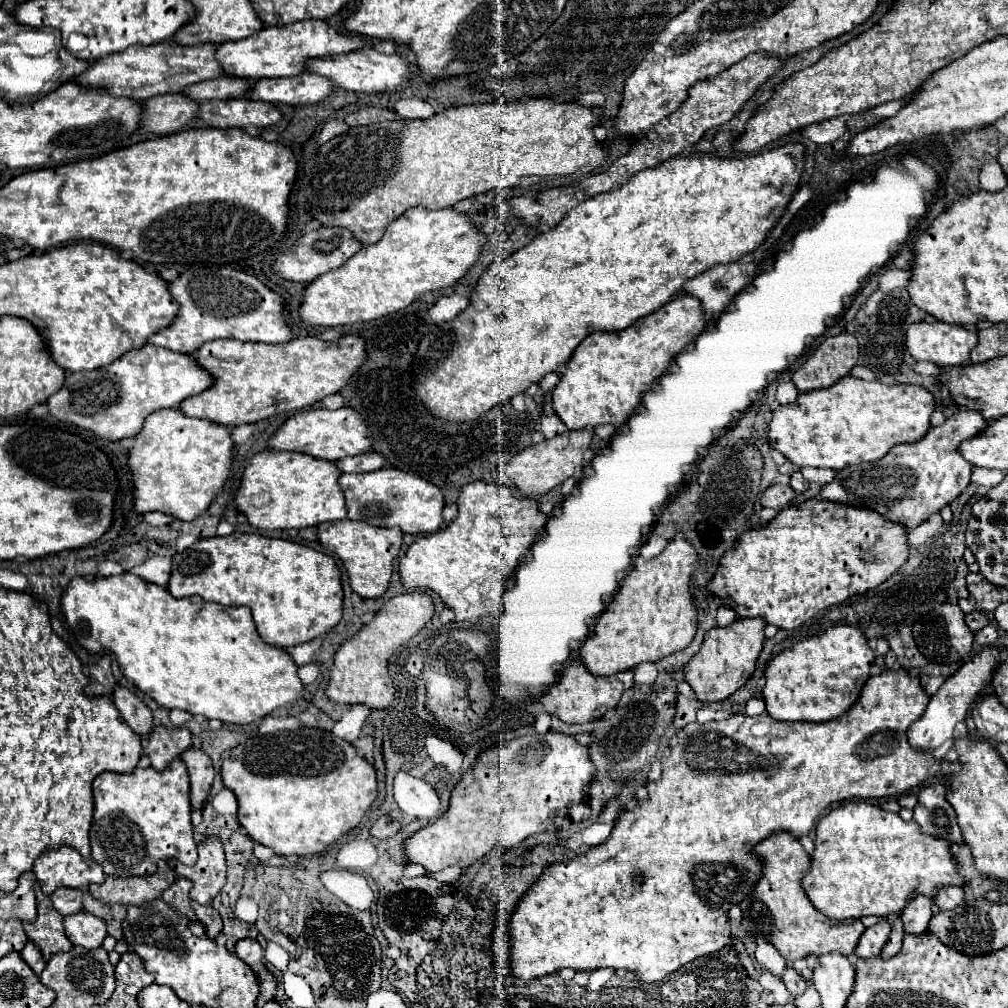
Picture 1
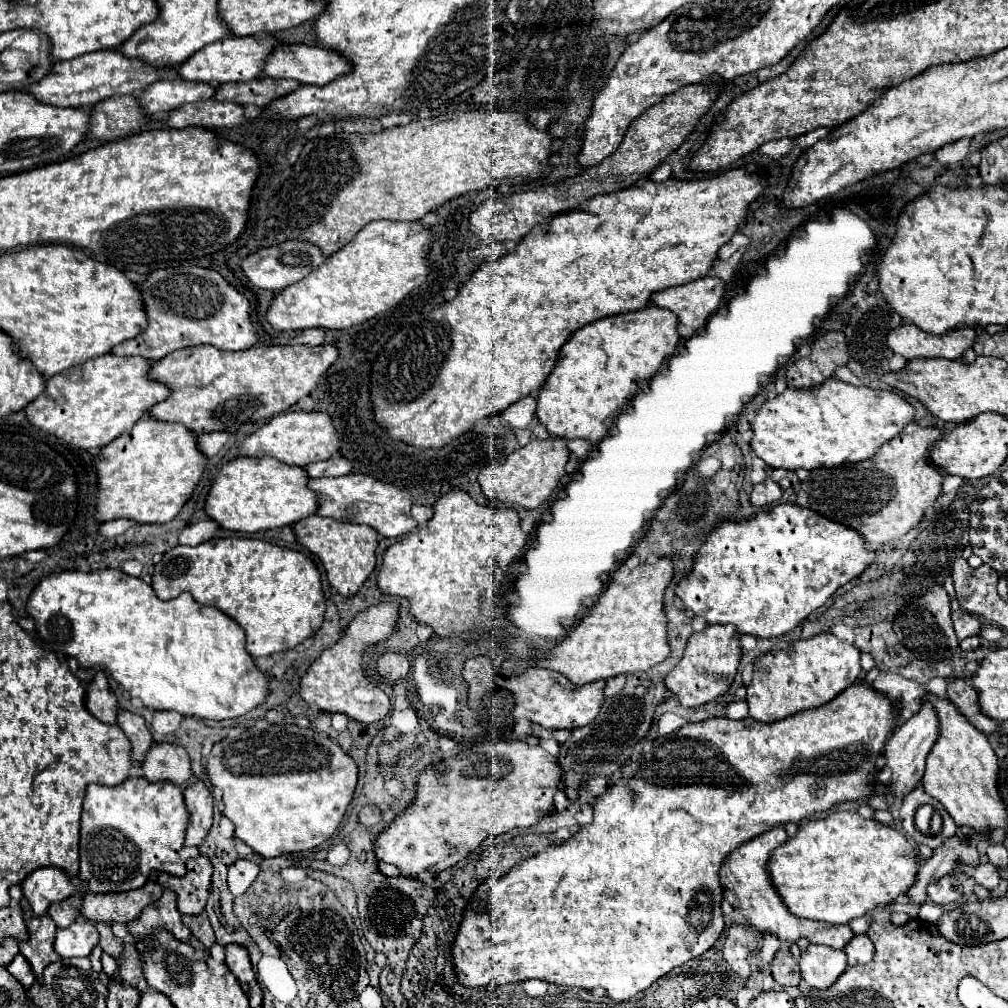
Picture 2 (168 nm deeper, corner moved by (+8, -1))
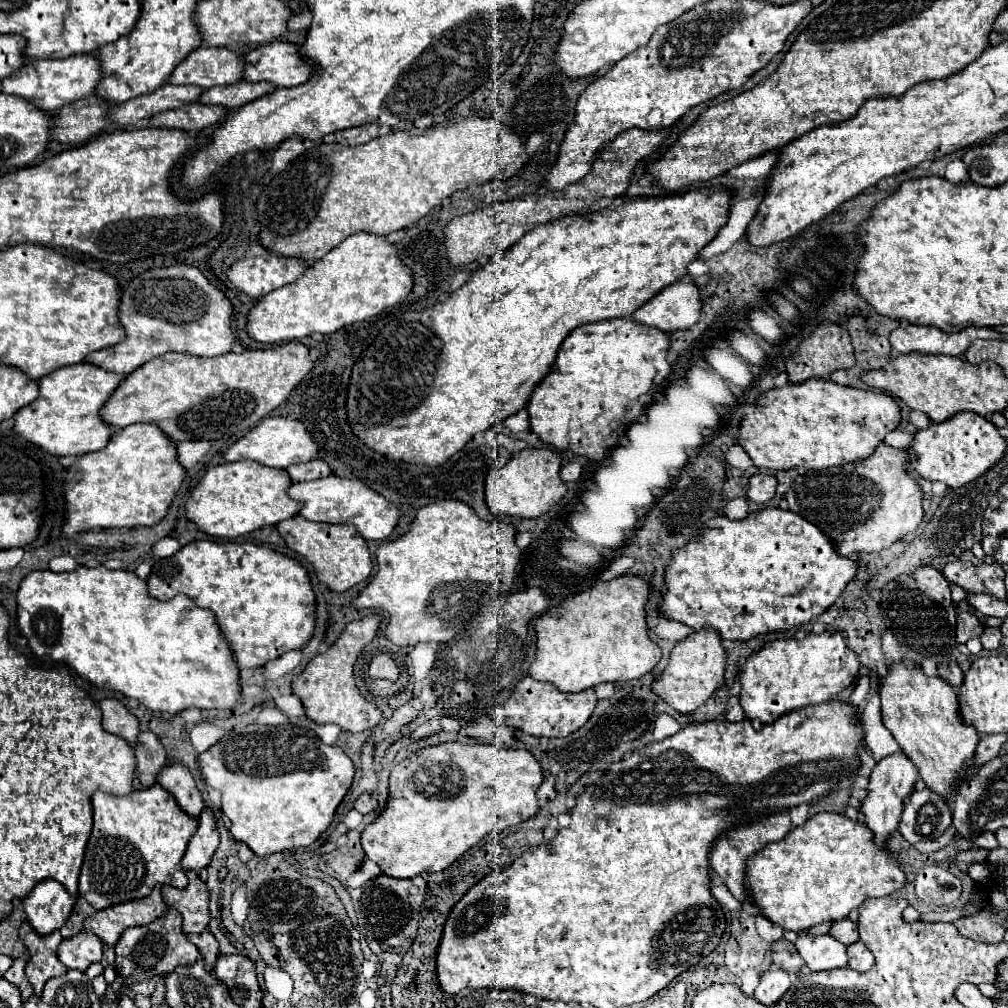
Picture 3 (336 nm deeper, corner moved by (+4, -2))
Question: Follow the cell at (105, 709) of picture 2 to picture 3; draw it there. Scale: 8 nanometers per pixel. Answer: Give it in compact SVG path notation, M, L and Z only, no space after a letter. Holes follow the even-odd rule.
M107 698L99 704L103 712L103 728L109 734L123 738L129 746L137 744L137 734L141 732L139 720L115 698Z

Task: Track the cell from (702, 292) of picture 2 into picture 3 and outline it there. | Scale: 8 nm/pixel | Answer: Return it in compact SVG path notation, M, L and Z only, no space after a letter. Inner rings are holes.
M675 282L655 294L639 310L633 312L631 320L643 326L657 328L661 332L675 332L691 328L701 314L701 294L691 282Z

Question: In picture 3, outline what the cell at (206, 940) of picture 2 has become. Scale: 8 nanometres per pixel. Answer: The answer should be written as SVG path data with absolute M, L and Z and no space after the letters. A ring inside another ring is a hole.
M205 930L205 932L201 932L201 934L189 934L187 938L199 948L199 952L201 952L201 956L203 956L203 960L205 960L205 968L207 968L209 972L213 972L215 960L217 960L217 956L219 956L219 944L217 944L215 936L211 936L211 932Z

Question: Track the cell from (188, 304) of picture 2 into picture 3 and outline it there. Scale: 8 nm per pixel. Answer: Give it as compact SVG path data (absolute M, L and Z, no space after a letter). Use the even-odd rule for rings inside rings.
M175 264L169 268L153 268L139 276L135 276L123 290L119 300L119 322L125 328L125 340L97 350L91 356L87 356L87 364L97 364L103 370L117 372L117 374L131 374L145 362L163 356L167 352L183 352L191 356L221 356L231 350L231 344L235 342L231 320L233 320L233 308L231 302L225 298L223 292L219 292L195 266L187 264Z

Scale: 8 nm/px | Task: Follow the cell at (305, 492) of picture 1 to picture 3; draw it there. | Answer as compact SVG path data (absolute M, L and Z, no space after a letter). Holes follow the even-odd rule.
M319 458L305 464L293 464L291 468L285 468L285 470L259 466L253 460L225 462L225 464L213 466L191 490L185 502L185 514L191 522L199 526L201 532L215 538L237 538L253 530L259 530L263 526L273 526L281 520L287 520L299 514L299 508L301 508L299 502L287 496L287 488L291 486L291 480L293 482L315 480L315 478L329 476L331 470Z

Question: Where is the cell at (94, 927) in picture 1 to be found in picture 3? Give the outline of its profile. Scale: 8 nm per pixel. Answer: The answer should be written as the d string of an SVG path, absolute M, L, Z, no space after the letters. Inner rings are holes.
M81 932L71 940L63 940L57 956L67 968L75 968L85 972L91 964L99 962L103 954L103 944L91 932Z

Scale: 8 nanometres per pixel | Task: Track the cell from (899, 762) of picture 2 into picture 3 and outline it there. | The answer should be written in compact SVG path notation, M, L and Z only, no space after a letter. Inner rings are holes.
M899 752L899 754L891 754L885 756L883 760L879 760L871 772L869 778L869 786L867 786L867 796L861 800L861 808L859 812L863 814L863 822L865 826L873 832L873 840L885 848L889 836L893 834L893 830L899 826L901 820L901 812L905 806L905 800L909 798L909 794L913 792L917 780L917 768L911 764L911 760Z

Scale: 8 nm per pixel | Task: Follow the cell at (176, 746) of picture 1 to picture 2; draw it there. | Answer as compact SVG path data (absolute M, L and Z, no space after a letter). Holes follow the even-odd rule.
M153 743L141 767L143 767L143 777L147 777L149 781L167 779L179 787L191 783L189 755L185 747L175 743Z

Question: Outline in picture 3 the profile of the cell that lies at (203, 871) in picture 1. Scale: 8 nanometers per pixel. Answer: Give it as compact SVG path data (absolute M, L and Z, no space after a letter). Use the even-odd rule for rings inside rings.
M187 872L189 886L179 890L163 886L163 900L169 908L175 908L183 916L183 934L199 934L209 924L209 892L205 882L195 874Z

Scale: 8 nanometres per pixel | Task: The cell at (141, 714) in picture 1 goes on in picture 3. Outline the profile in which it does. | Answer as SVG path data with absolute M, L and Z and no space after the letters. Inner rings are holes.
M145 730L139 734L139 742L135 746L135 756L137 756L137 776L143 788L151 788L157 784L159 772L167 766L167 754L159 738Z

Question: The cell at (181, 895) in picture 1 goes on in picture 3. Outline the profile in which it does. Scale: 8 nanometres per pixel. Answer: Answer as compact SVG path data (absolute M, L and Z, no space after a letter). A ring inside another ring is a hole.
M171 908L167 910L165 916L161 916L159 920L155 920L147 926L127 928L127 932L123 932L123 936L119 938L119 942L115 946L115 954L117 954L115 956L117 978L107 988L107 992L103 996L105 1002L113 1002L117 992L121 990L121 986L127 986L133 982L143 982L143 980L149 980L155 976L169 976L175 968L191 966L191 964L195 964L195 960L201 958L195 944L191 944L181 930L181 914Z

